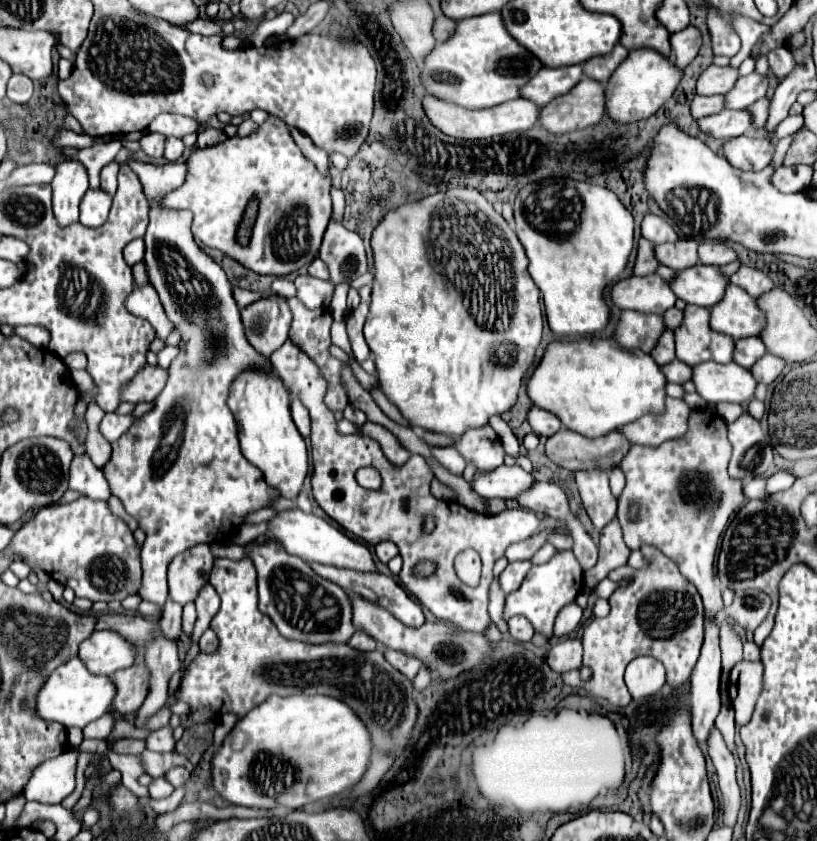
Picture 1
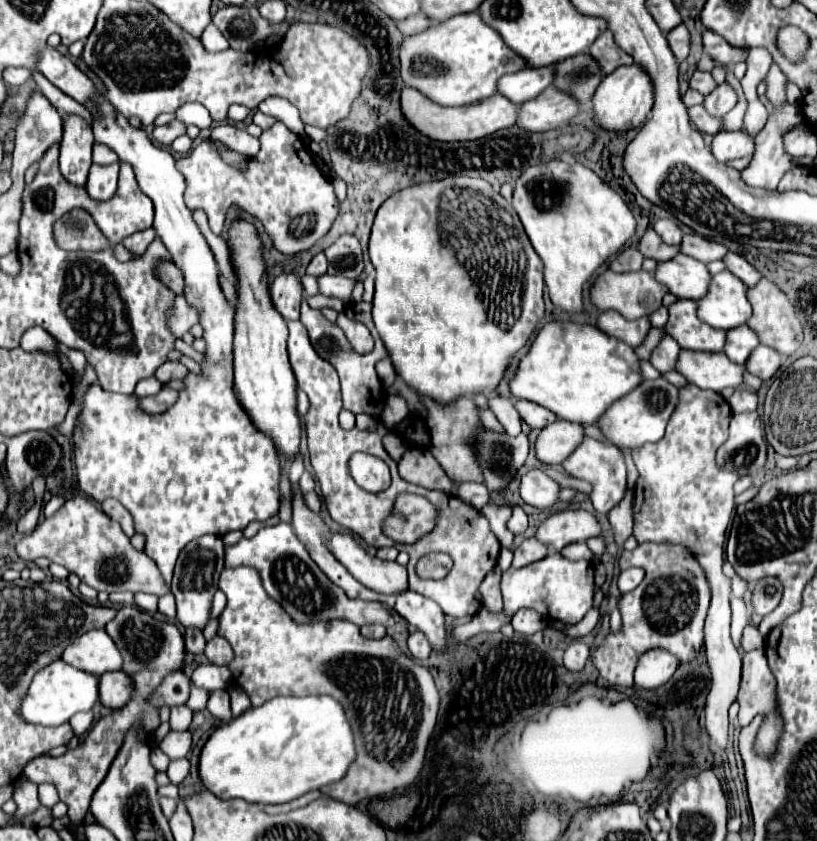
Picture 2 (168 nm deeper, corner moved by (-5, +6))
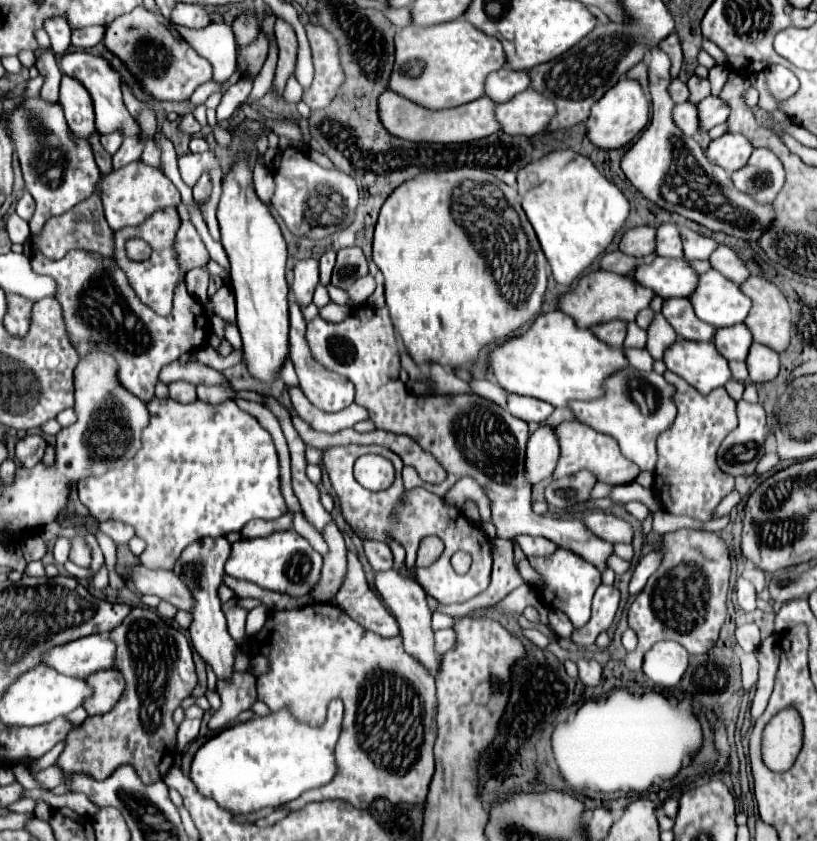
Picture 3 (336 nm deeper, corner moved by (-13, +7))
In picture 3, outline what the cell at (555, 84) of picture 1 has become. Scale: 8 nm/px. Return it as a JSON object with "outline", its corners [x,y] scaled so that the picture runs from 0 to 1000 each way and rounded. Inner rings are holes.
{"outline":[[[614,80],[612,84],[600,87],[600,92],[595,94],[595,113],[607,122],[619,122],[641,106],[649,106],[646,84],[629,84],[624,80]]]}

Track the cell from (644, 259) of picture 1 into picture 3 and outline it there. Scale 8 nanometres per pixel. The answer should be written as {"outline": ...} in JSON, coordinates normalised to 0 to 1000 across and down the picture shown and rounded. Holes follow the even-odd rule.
{"outline":[[[749,298],[749,301],[742,301],[734,310],[734,317],[739,322],[749,322],[749,325],[756,325],[756,327],[776,327],[778,317],[781,317],[783,308],[778,306],[771,306],[761,298]]]}

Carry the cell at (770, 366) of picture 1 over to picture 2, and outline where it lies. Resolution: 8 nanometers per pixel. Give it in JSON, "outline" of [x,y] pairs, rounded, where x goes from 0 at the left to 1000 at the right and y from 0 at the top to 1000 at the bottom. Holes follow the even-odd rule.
{"outline":[[[925,411],[918,426],[913,428],[913,440],[928,447],[930,452],[942,452],[955,438],[955,430],[957,430],[957,423],[950,416],[940,411]]]}

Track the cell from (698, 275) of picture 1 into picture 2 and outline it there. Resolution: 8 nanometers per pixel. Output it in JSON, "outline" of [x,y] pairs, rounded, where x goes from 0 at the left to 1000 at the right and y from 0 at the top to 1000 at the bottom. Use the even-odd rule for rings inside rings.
{"outline":[[[827,302],[823,309],[805,312],[800,331],[808,338],[813,338],[818,347],[825,350],[827,354],[845,354],[845,357],[859,354],[869,335],[864,314],[837,302]]]}

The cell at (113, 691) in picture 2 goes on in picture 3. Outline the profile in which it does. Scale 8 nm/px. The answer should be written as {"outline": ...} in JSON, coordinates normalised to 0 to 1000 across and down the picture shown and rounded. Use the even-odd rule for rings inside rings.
{"outline":[[[144,795],[113,800],[105,805],[105,810],[115,819],[115,826],[105,831],[105,838],[103,838],[108,850],[132,848],[142,838],[142,834],[149,829],[149,822],[154,819],[154,810],[149,800],[144,800]]]}

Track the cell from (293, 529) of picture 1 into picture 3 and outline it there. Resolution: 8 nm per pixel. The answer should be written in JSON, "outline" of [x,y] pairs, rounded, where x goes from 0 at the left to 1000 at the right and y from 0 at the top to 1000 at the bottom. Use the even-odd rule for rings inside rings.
{"outline":[[[477,677],[477,679],[468,679],[458,684],[458,696],[468,710],[468,715],[475,719],[475,724],[480,727],[480,731],[485,734],[487,743],[490,743],[490,755],[494,760],[494,772],[509,781],[521,795],[526,795],[529,803],[534,803],[536,798],[536,788],[539,788],[539,779],[534,779],[531,774],[531,753],[526,746],[526,724],[524,724],[524,715],[521,715],[521,705],[519,700],[502,688],[499,684]]]}

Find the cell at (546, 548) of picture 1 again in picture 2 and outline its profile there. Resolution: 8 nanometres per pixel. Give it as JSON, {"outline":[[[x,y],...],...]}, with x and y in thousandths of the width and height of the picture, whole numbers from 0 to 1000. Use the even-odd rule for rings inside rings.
{"outline":[[[705,644],[705,647],[695,647],[690,654],[688,654],[688,661],[698,663],[698,666],[725,666],[727,659],[722,656],[722,652],[715,647],[715,644]]]}

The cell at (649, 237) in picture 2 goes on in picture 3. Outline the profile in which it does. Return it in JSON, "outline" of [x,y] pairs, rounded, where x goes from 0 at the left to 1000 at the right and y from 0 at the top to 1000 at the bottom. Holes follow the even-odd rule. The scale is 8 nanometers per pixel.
{"outline":[[[800,270],[771,272],[759,289],[759,298],[764,298],[766,303],[776,303],[781,308],[803,301],[803,272]]]}

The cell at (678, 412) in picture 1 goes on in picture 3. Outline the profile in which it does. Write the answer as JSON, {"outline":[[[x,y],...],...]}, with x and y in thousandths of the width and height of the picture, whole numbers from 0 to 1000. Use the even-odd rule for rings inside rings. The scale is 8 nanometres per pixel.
{"outline":[[[761,439],[742,453],[739,472],[729,477],[700,477],[698,486],[705,491],[707,501],[722,505],[732,515],[747,517],[756,524],[761,541],[776,548],[783,558],[798,560],[803,553],[803,522],[810,512],[820,510],[827,496],[825,460],[805,444],[788,444],[778,439]]]}

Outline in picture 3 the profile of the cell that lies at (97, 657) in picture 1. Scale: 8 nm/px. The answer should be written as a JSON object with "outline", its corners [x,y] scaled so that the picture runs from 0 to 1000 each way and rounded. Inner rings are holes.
{"outline":[[[108,755],[54,776],[51,788],[86,805],[108,805],[122,795],[137,795],[142,767],[132,755]]]}

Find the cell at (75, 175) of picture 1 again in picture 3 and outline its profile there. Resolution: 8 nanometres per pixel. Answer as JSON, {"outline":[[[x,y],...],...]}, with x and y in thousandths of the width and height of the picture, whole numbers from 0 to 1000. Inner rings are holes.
{"outline":[[[81,89],[76,92],[73,125],[78,130],[86,156],[95,165],[108,165],[113,158],[118,158],[113,118],[110,118],[108,108],[98,101],[98,96],[93,96],[88,92],[81,92]]]}

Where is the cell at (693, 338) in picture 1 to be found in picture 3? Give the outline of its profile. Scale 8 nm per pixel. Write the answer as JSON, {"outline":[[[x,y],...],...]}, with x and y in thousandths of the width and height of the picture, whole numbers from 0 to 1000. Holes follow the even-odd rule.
{"outline":[[[815,356],[810,375],[825,389],[825,394],[842,405],[871,405],[876,389],[857,382],[842,356]]]}

